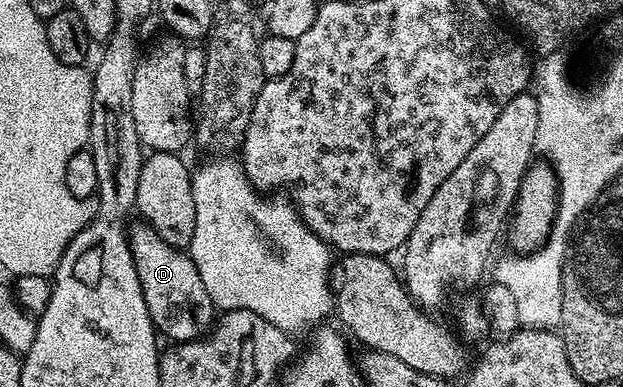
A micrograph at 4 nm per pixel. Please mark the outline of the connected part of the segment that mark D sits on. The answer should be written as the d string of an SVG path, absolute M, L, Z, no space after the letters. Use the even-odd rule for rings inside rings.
M142 222L130 225L129 239L137 278L141 278L141 294L145 294L145 306L149 306L149 318L155 323L156 333L164 332L171 342L208 335L217 319L217 309L209 298L209 290L205 290L205 282L201 282L201 274L197 274L194 259L184 249L169 246Z

